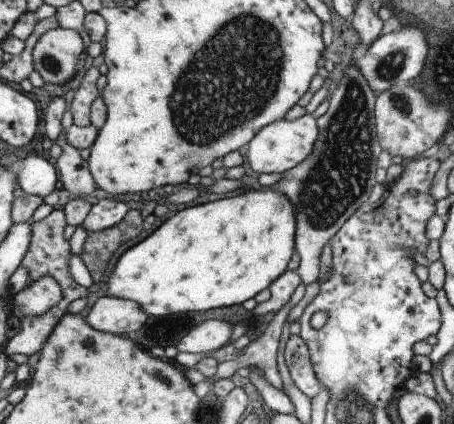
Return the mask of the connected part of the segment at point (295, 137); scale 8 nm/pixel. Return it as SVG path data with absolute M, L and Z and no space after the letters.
M304 114L301 118L292 120L278 120L264 126L256 132L248 144L246 144L246 160L250 168L261 173L278 173L291 170L297 166L306 156L310 155L311 149L316 139L317 129L314 118L310 114Z

